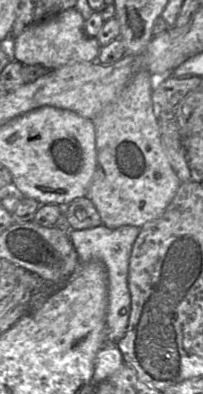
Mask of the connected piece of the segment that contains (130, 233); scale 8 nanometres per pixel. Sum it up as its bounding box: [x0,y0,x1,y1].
[68,224,140,343]

